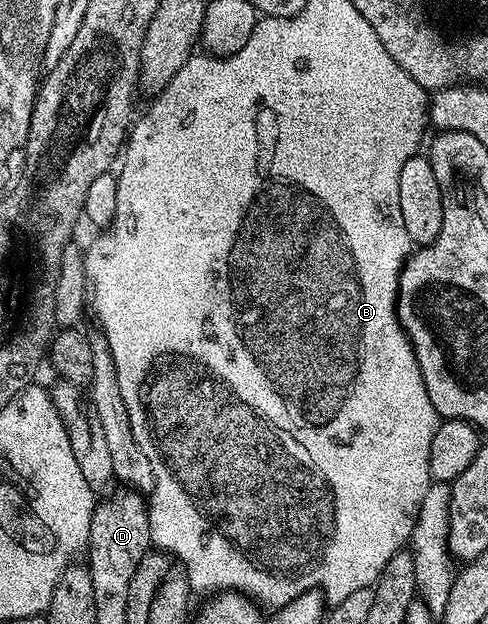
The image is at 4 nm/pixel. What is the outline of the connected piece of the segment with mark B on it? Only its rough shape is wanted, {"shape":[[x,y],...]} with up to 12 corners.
{"shape":[[257,21],[135,119],[90,310],[152,546],[375,586],[433,483],[429,91]]}

